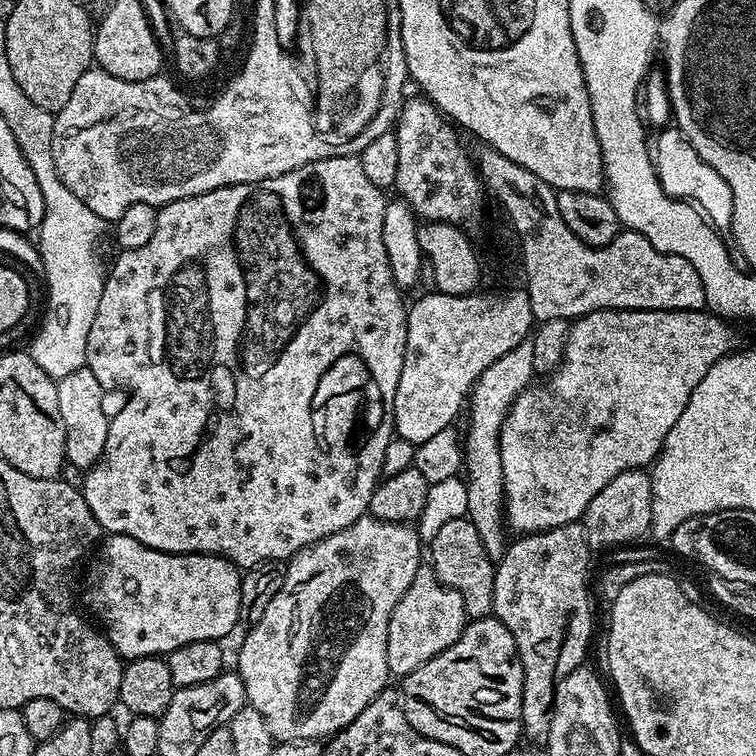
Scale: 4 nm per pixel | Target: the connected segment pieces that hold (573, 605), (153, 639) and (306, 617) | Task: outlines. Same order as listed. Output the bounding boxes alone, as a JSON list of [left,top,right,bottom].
[[492,523,592,745],[87,534,241,661],[234,514,422,744]]

